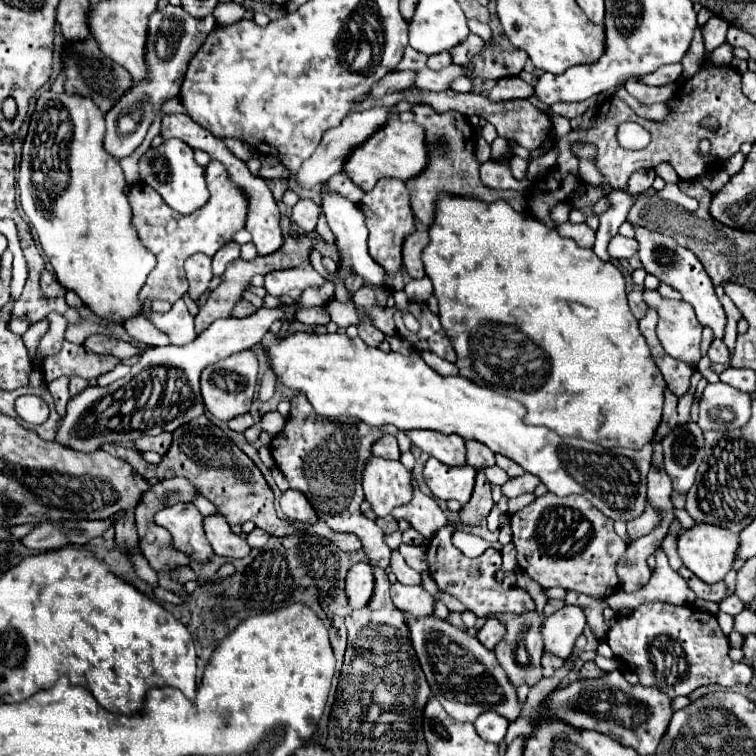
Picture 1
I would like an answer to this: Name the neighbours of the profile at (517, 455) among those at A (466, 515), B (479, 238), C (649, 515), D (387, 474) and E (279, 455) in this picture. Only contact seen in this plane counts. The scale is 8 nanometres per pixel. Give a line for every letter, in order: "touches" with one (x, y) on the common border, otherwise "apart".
A: apart
B: touches (546, 426)
C: touches (640, 513)
D: apart
E: touches (320, 414)

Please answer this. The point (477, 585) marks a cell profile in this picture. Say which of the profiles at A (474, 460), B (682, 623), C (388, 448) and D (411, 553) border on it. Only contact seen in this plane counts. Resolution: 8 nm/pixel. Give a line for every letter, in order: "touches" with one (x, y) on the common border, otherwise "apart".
A: apart
B: apart
C: apart
D: touches (427, 560)

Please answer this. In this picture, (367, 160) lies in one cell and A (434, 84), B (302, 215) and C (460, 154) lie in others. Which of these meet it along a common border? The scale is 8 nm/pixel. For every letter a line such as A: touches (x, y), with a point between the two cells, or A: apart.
A: apart
B: apart
C: touches (425, 151)

